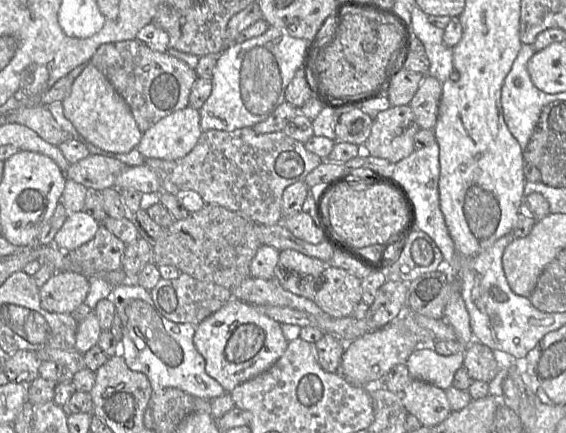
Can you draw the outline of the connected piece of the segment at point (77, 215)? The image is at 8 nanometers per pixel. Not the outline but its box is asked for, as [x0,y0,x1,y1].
[53,211,101,250]

